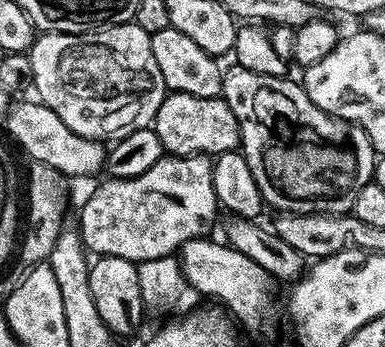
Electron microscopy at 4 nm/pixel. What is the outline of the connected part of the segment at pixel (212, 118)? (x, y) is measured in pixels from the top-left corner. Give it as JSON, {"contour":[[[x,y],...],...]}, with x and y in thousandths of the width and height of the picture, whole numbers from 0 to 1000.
{"contour":[[[460,262],[429,271],[405,329],[400,375],[436,447],[558,452],[623,424],[623,363],[597,303],[587,303],[577,280],[538,285]]]}

